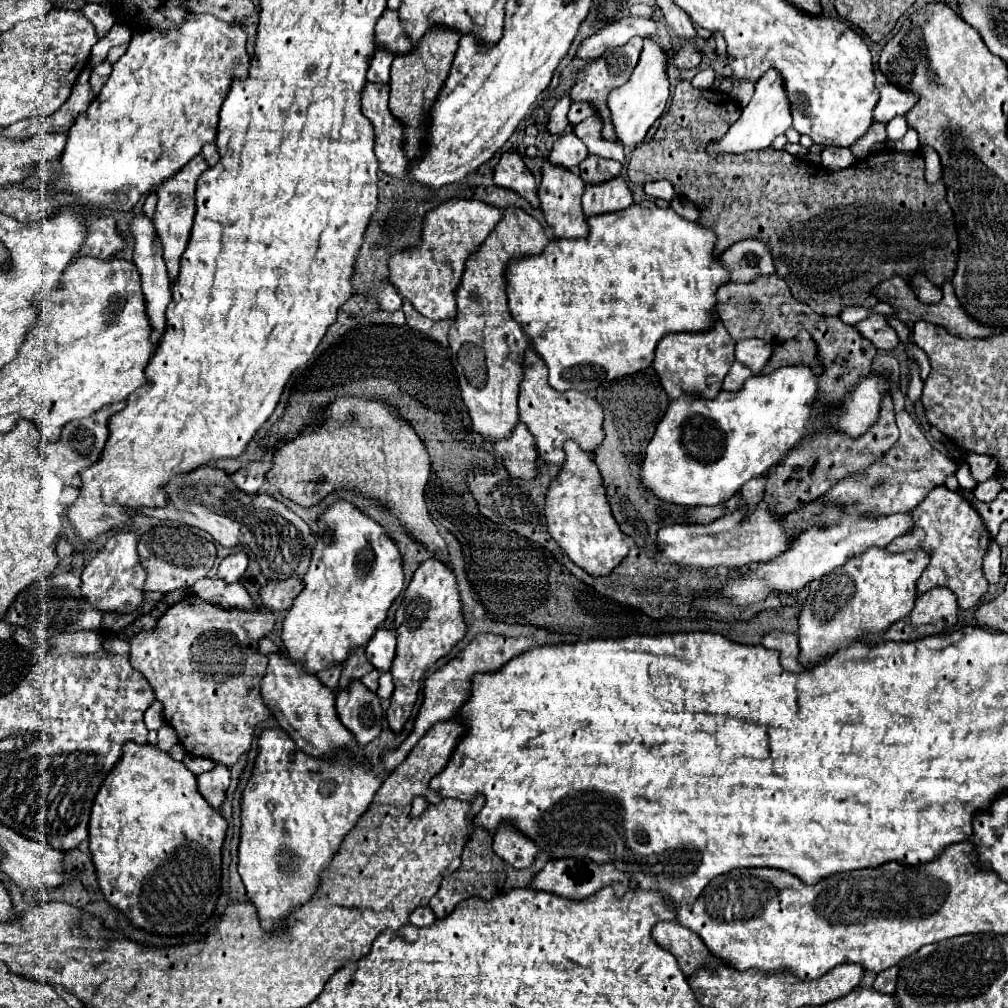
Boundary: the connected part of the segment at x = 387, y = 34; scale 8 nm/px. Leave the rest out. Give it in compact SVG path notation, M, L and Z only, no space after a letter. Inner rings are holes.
M384 10L380 20L376 22L376 44L386 46L394 54L404 54L410 50L412 40L404 30L404 24L398 18L396 10Z

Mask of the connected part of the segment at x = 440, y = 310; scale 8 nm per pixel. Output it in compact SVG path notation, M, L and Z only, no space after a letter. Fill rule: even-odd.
M452 198L424 216L424 228L420 242L414 248L392 252L388 258L388 280L396 286L398 294L408 298L412 306L430 320L448 320L456 316L454 290L460 284L466 258L478 250L478 246L492 232L500 220L498 208L492 208L480 200Z

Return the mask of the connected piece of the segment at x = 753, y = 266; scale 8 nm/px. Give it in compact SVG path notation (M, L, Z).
M742 240L724 250L720 260L728 268L732 282L754 282L758 276L776 272L768 252L758 240Z

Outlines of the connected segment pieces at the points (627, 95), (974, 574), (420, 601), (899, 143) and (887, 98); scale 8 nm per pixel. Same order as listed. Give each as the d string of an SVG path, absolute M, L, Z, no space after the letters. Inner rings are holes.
M646 38L642 54L640 54L640 62L634 68L630 80L624 86L614 88L608 96L608 106L612 112L612 122L616 128L618 142L624 146L632 146L632 144L642 142L646 138L646 132L650 130L650 126L662 116L668 96L670 96L668 50L662 44L658 44L658 40Z
M934 486L928 492L928 498L924 498L924 502L916 506L916 510L910 510L910 514L914 520L912 532L892 540L888 544L888 550L906 552L924 548L932 560L920 576L918 590L926 592L934 586L946 586L958 596L960 608L976 606L980 598L988 592L988 580L982 572L982 556L990 544L990 534L978 512L958 492L952 492L946 486Z
M428 558L418 566L418 570L414 572L414 578L404 594L404 602L396 612L394 628L398 634L396 658L390 668L392 678L394 678L394 692L392 692L386 714L388 714L390 728L400 732L404 722L410 718L412 706L418 700L420 680L422 680L424 672L438 658L446 656L458 644L458 640L462 640L466 634L458 580L450 566L442 564L436 558Z
M908 128L902 140L886 140L886 146L896 150L896 152L912 152L916 150L916 130Z
M876 70L876 88L880 92L880 100L872 112L874 122L890 122L894 116L902 116L906 114L914 104L916 104L916 96L910 92L902 92L900 88L888 84L886 76Z

